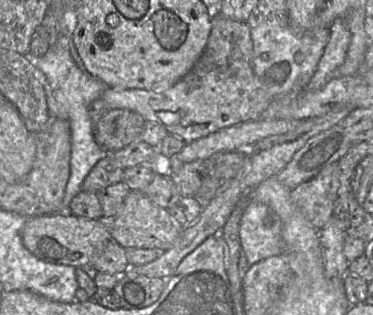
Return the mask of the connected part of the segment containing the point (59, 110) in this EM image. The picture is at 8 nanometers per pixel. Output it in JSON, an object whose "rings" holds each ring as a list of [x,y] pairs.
{"rings":[[[59,35],[57,42],[51,45],[43,56],[37,57],[31,53],[23,55],[33,66],[43,72],[48,81],[48,108],[52,118],[63,119],[69,123],[70,127],[70,177],[61,207],[56,213],[69,213],[70,202],[82,191],[84,179],[96,163],[107,153],[95,141],[94,122],[87,110],[91,102],[101,97],[106,86],[87,71],[78,68],[69,52],[70,39],[66,38],[65,35]]]}

